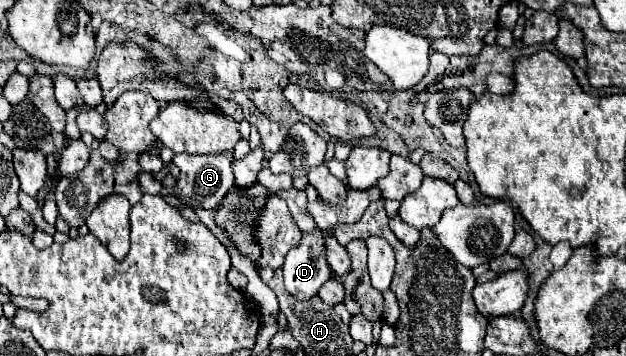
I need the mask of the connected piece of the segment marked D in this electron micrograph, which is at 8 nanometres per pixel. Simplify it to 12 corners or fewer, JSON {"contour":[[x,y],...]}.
{"contour":[[320,229],[286,253],[284,285],[298,301],[314,297],[332,269]]}

